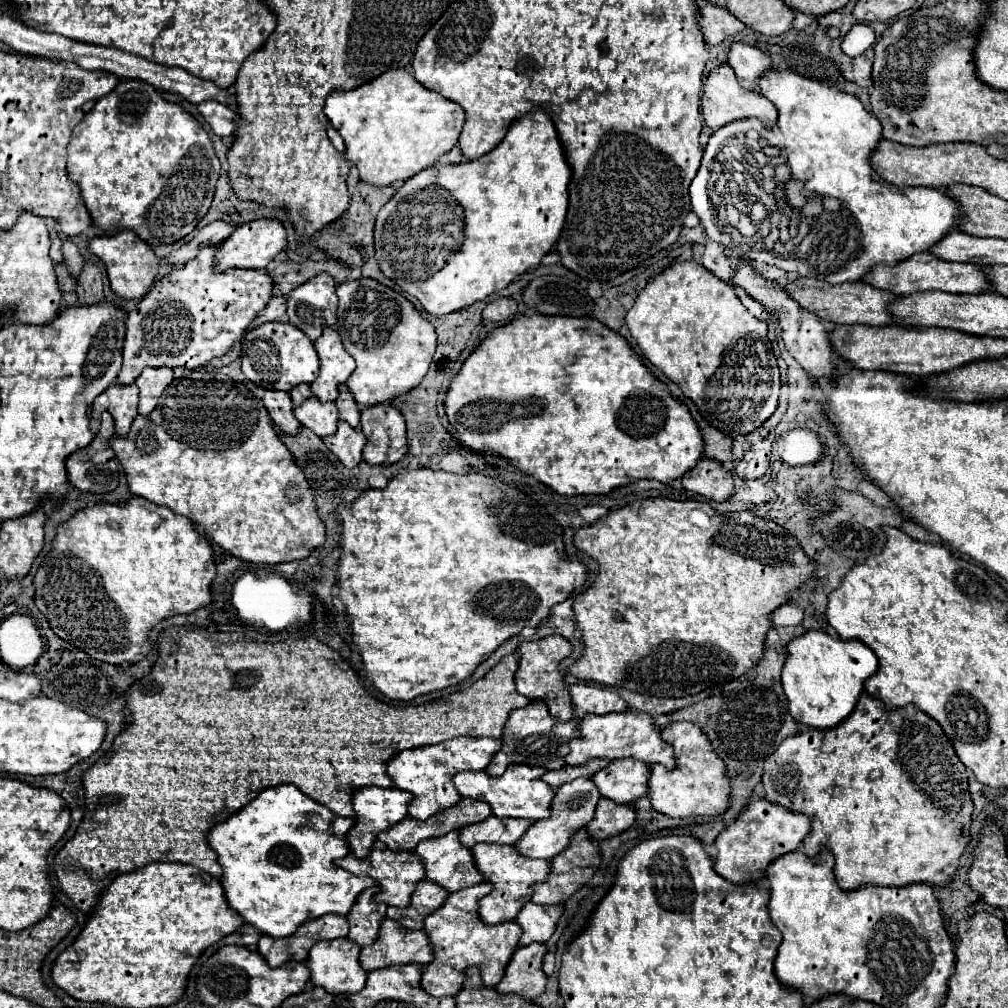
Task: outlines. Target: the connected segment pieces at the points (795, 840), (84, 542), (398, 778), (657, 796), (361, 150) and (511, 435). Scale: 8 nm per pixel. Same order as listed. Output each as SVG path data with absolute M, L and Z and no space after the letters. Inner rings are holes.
M768 799L750 801L746 809L738 815L738 819L728 827L724 827L722 833L716 837L718 855L714 861L714 869L718 875L734 883L762 879L764 877L762 873L768 867L768 863L774 861L780 853L798 849L800 841L808 835L808 829L810 821L804 813L788 811L786 807L780 807Z
M132 495L122 505L106 503L80 509L56 527L52 553L40 563L34 575L34 603L48 619L52 631L70 645L86 651L94 659L128 665L146 657L150 651L148 633L158 621L178 613L192 613L210 603L214 575L212 547L188 517Z
M454 737L436 745L406 749L394 755L388 763L388 777L392 783L414 795L410 801L408 815L414 819L428 819L432 813L438 813L440 809L446 809L448 805L454 805L460 801L460 793L452 785L452 775L458 771L482 771L492 755L500 749L500 739L482 739L482 737Z
M670 723L660 731L660 737L674 747L676 767L668 771L664 765L654 765L648 777L648 799L658 813L668 817L690 815L720 815L728 809L728 777L724 763L716 757L708 737L692 723Z
M392 69L356 89L332 91L324 113L346 141L346 157L360 171L360 179L374 185L406 181L434 165L460 137L464 109L438 93L424 89L406 69Z
M535 313L532 317L518 317L502 327L492 329L486 339L480 343L480 347L464 361L458 375L452 379L448 393L446 393L446 415L448 421L456 429L456 441L472 451L484 451L490 449L502 457L506 457L512 465L516 465L520 471L532 475L536 481L552 487L554 491L562 495L596 495L596 493L608 493L610 489L628 485L636 479L656 479L662 483L670 483L678 477L682 477L692 465L696 465L704 455L704 439L702 433L692 419L688 407L684 407L678 399L674 399L668 391L668 385L656 379L650 369L642 363L638 353L628 345L628 341L612 331L610 327L602 325L596 319L590 317L569 317L542 315Z

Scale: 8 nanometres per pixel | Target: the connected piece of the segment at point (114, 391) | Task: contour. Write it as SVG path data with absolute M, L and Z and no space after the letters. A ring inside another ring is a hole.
M110 385L104 393L94 399L92 417L98 419L102 411L110 411L116 423L116 435L124 437L130 429L130 423L138 415L138 389L136 385Z

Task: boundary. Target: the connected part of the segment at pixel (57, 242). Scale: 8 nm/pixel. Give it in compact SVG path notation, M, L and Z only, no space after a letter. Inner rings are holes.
M54 232L51 233L50 239L52 245L50 247L49 255L53 260L54 265L57 265L58 263L62 263L62 261L65 261L61 250L62 241Z

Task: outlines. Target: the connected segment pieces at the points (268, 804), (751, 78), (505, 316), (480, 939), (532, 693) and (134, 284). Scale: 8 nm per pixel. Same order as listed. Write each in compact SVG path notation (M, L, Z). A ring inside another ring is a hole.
M278 785L260 791L256 799L244 805L238 813L230 815L226 821L212 827L206 835L208 847L218 855L218 863L222 867L220 883L228 907L234 909L246 923L270 937L288 937L294 933L294 929L298 929L298 925L314 917L328 913L346 915L358 893L374 885L370 877L352 875L334 863L334 857L344 857L348 853L344 835L352 823L352 817L334 815L294 785Z
M734 43L730 47L728 63L734 69L740 85L748 91L758 91L762 75L772 69L772 59L764 51L744 43Z
M500 297L486 305L486 309L482 311L482 317L490 321L508 321L514 313L516 313L516 301Z
M478 883L460 891L454 891L448 895L442 907L432 911L424 919L424 931L428 933L432 955L434 959L422 967L422 979L420 989L434 997L442 995L456 995L460 991L460 985L464 983L462 975L466 967L480 967L482 983L488 987L496 987L504 975L504 967L510 961L510 955L518 947L520 939L520 927L510 923L498 923L498 925L484 925L478 917L478 899L488 895L490 887L488 883Z
M550 635L550 637L542 637L538 641L526 641L518 647L520 653L520 665L518 671L514 675L516 681L516 691L528 699L542 699L548 703L548 711L552 719L558 721L570 721L572 715L572 701L568 699L568 689L564 685L564 677L558 671L558 663L568 657L572 651L572 645L560 637L560 635ZM560 691L562 691L562 699L560 699Z
M122 229L114 237L94 237L90 243L90 249L104 261L104 265L108 269L108 279L110 279L112 291L124 299L140 301L158 277L160 259L154 255L152 245L142 241L134 231Z

